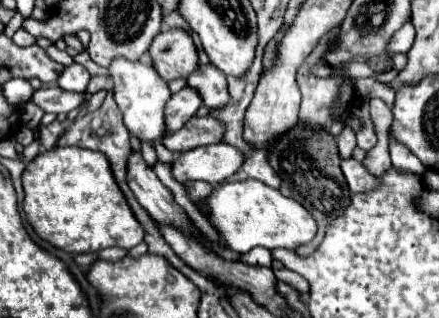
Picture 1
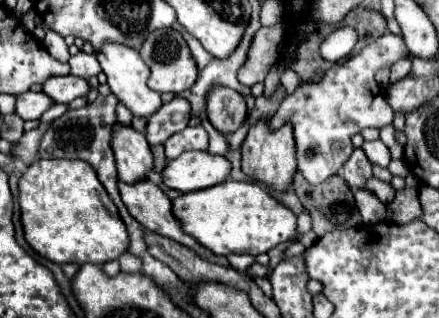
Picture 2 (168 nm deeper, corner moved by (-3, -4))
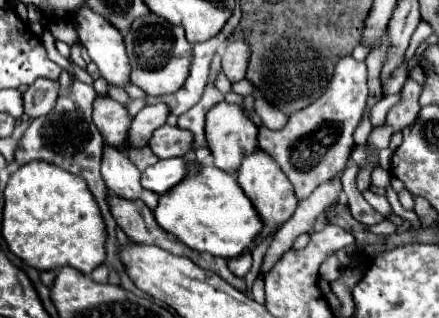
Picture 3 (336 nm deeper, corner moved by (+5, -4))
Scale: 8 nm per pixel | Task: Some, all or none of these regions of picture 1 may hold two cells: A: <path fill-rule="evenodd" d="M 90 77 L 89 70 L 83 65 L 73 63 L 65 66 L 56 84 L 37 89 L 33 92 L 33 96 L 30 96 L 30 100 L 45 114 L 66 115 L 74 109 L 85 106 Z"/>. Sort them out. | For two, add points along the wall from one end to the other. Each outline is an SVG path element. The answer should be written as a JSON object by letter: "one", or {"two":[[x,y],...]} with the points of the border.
{"A":{"two":[[55,84],[62,89],[85,94]]}}

